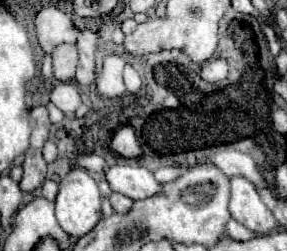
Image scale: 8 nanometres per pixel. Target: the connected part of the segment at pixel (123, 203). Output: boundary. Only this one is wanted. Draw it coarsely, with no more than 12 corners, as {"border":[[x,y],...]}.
{"border":[[111,193],[115,213],[129,213],[133,199]]}

